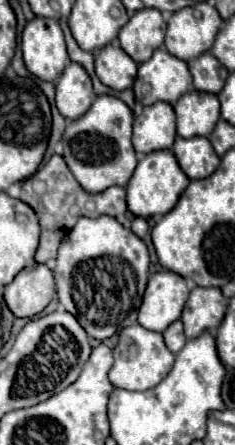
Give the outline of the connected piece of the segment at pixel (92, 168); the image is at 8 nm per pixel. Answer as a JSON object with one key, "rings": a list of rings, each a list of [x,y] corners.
{"rings":[[[97,96],[83,118],[67,124],[63,134],[63,158],[83,190],[97,194],[111,186],[127,186],[137,164],[137,154],[131,144],[131,124],[131,110],[115,96]]]}

